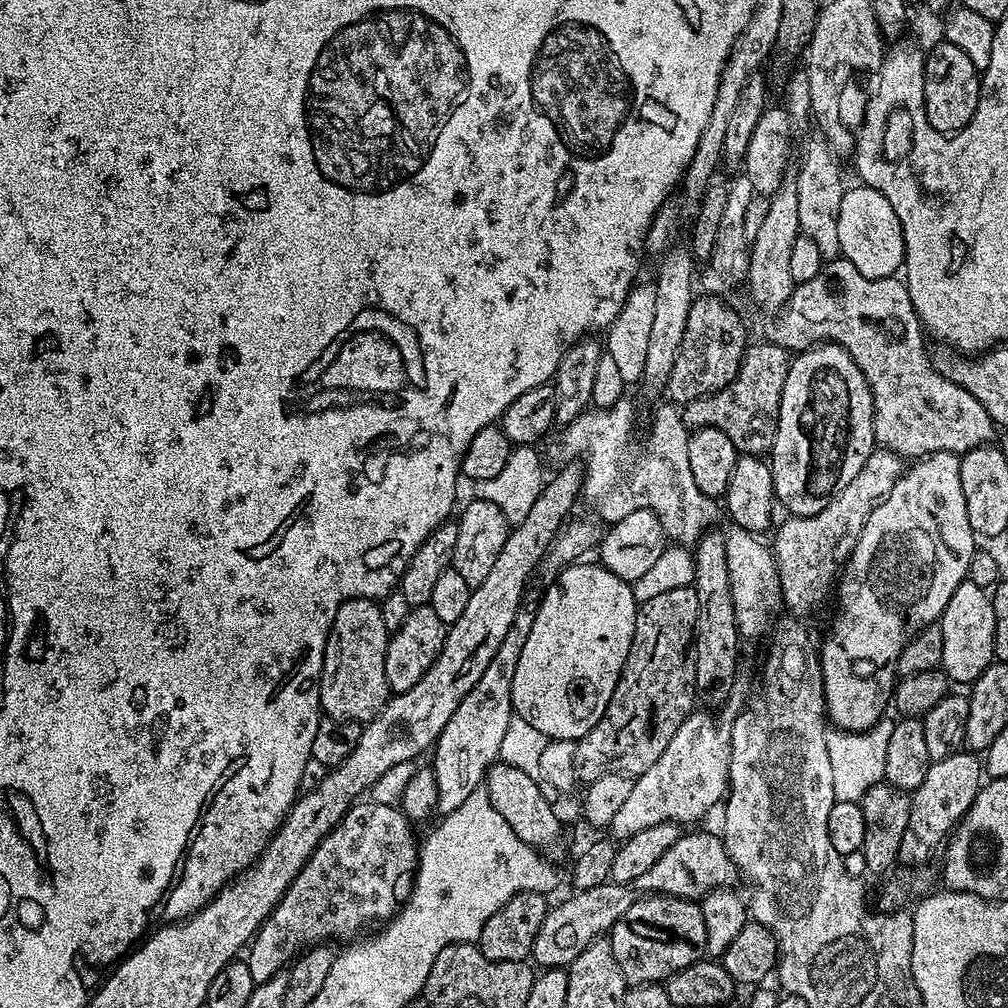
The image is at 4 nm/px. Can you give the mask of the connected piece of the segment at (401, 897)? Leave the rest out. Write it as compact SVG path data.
M363 803L353 804L347 814L336 823L336 827L324 835L302 870L298 870L294 882L290 882L290 886L276 903L276 909L264 919L264 923L247 945L246 962L250 966L250 978L254 978L256 984L281 975L309 946L321 942L337 942L336 940L348 942L359 937L363 933L360 931L371 924L383 925L396 915L408 899L418 867L418 836L416 840L412 833L413 821L399 807Z

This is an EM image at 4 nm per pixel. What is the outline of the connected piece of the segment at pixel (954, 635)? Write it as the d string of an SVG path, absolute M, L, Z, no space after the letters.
M968 579L961 582L939 618L942 630L942 671L953 685L971 685L993 663L994 606L985 589L974 586Z

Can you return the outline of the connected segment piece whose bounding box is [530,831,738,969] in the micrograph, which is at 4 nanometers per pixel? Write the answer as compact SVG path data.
M685 831L674 842L674 846L670 846L670 850L666 850L666 854L662 854L662 858L658 858L658 862L646 870L646 874L634 878L632 884L605 882L573 891L573 896L566 897L561 904L553 903L546 918L542 918L542 926L534 938L531 963L541 969L567 969L574 958L578 958L586 946L590 946L590 942L607 937L618 918L622 918L622 914L626 914L626 910L630 910L630 906L634 906L634 902L645 894L696 898L713 888L731 885L731 880L737 879L737 876L738 869L728 856L719 835Z

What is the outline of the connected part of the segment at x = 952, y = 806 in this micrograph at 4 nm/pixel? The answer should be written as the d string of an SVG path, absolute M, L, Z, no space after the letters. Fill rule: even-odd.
M961 750L941 760L933 760L922 778L922 786L912 793L910 823L902 834L899 863L904 866L924 866L936 856L936 851L945 847L960 819L968 813L968 807L982 787L982 760L971 750Z

